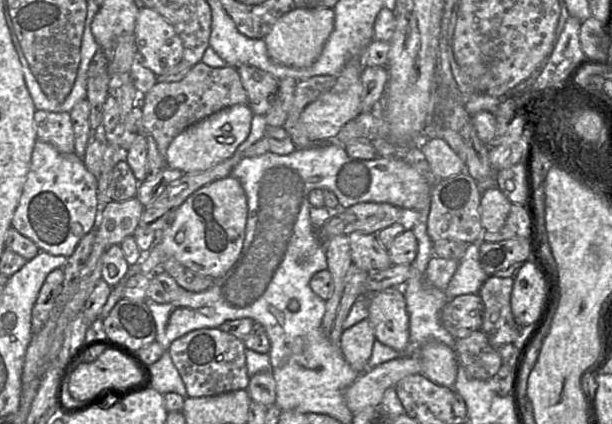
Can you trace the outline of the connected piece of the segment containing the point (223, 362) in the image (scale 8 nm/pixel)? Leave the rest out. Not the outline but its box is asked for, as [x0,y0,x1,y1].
[168,328,250,397]

